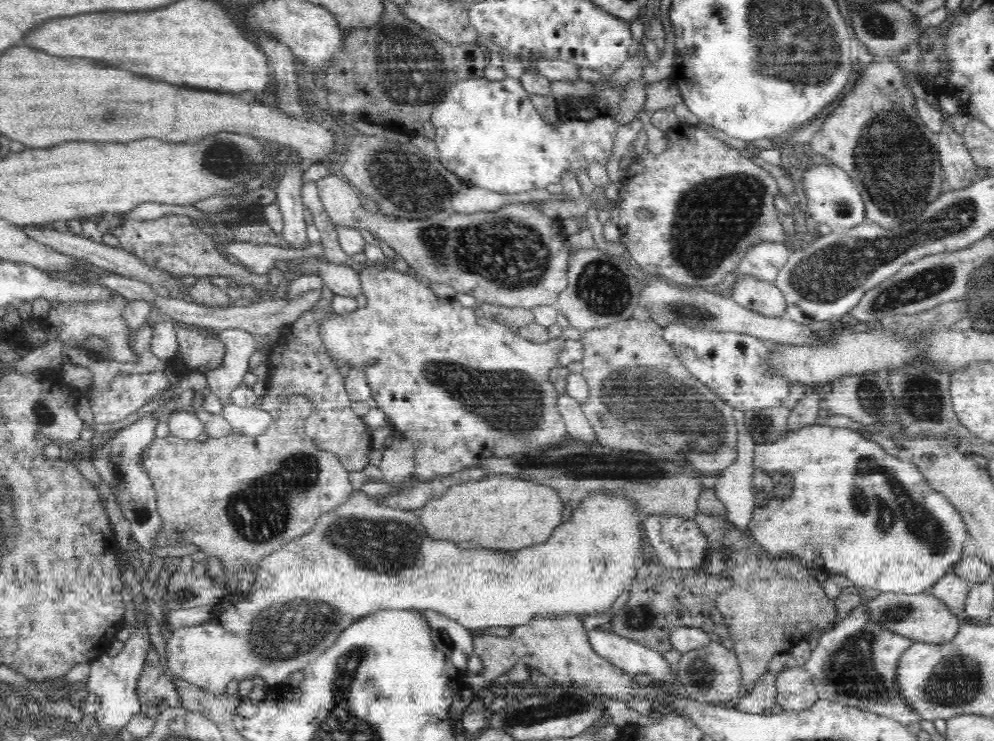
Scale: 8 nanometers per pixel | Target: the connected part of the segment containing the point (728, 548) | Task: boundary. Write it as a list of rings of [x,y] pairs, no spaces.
[[[701,512],[694,516],[693,521],[706,538],[706,554],[702,564],[720,564],[720,576],[734,580],[733,586],[718,596],[716,608],[728,624],[727,632],[730,632],[734,642],[735,655],[741,668],[742,686],[746,692],[752,690],[760,676],[767,672],[766,666],[774,654],[786,653],[786,650],[796,644],[804,644],[804,640],[818,640],[822,634],[830,632],[830,628],[836,628],[836,624],[847,618],[844,616],[844,608],[840,608],[840,600],[836,600],[836,596],[828,592],[828,584],[825,583],[829,575],[818,573],[812,567],[802,566],[793,557],[770,555],[756,542],[748,527],[738,528],[734,523],[728,523],[729,519],[724,513],[711,515]]]

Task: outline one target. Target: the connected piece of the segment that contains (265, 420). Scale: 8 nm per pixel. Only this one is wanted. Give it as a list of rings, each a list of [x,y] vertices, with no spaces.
[[[232,402],[223,406],[221,415],[229,422],[233,433],[246,436],[260,436],[268,432],[273,422],[267,411],[254,406],[242,408]]]

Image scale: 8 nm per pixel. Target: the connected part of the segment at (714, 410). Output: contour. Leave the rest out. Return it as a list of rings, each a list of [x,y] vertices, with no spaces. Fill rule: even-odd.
[[[630,317],[584,331],[579,340],[584,347],[581,375],[590,389],[590,398],[580,402],[580,407],[592,424],[598,444],[618,451],[644,453],[677,466],[695,468],[699,476],[717,476],[736,460],[738,424],[733,417],[734,408],[688,371],[663,337],[660,325],[652,319],[638,321]]]

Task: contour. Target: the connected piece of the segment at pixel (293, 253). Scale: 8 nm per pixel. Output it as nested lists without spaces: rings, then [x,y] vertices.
[[[241,242],[230,246],[230,253],[232,253],[232,256],[236,256],[238,263],[244,265],[247,270],[254,271],[259,275],[267,273],[268,268],[276,265],[277,261],[286,262],[309,256],[324,257],[323,251],[324,247],[321,242],[310,247],[300,248],[300,250],[296,248],[286,249],[268,244],[264,246],[242,244]]]

